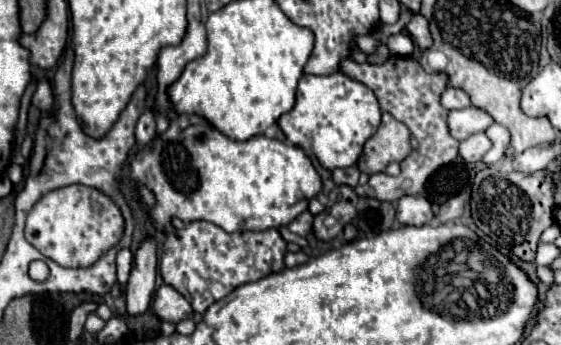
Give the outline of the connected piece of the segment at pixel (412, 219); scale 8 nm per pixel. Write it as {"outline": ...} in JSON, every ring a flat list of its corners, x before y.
{"outline":[[405,196,397,204,397,220,405,226,425,226,433,218,433,210,423,196]]}

